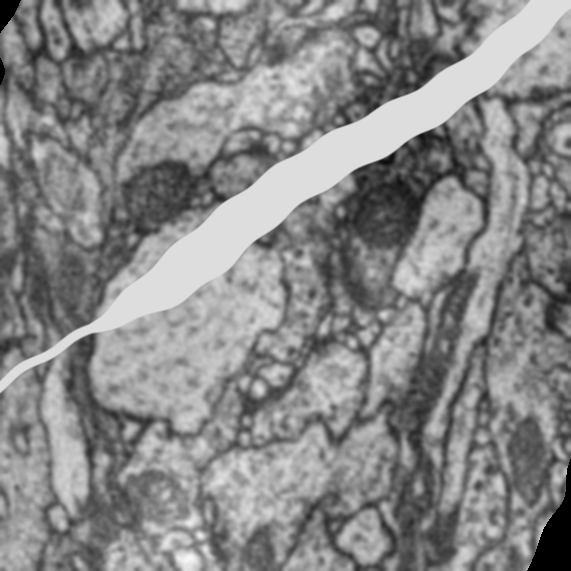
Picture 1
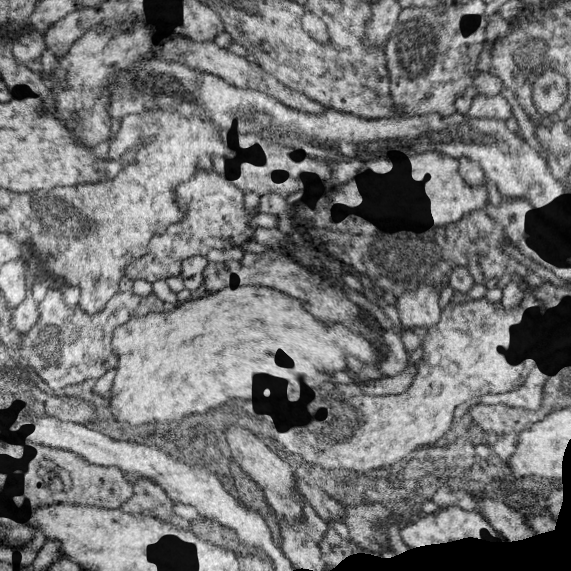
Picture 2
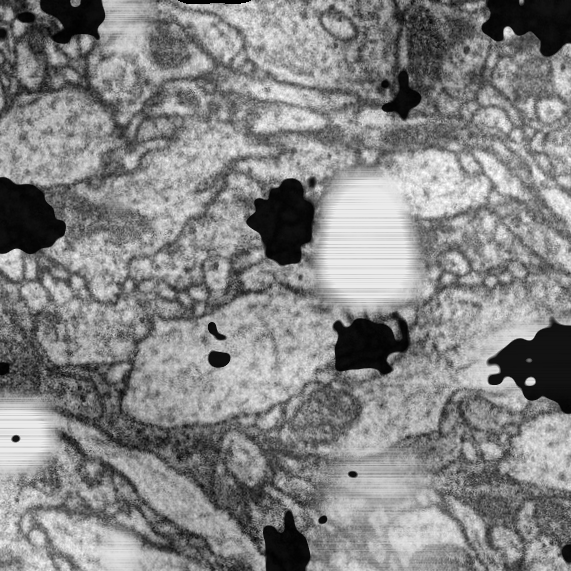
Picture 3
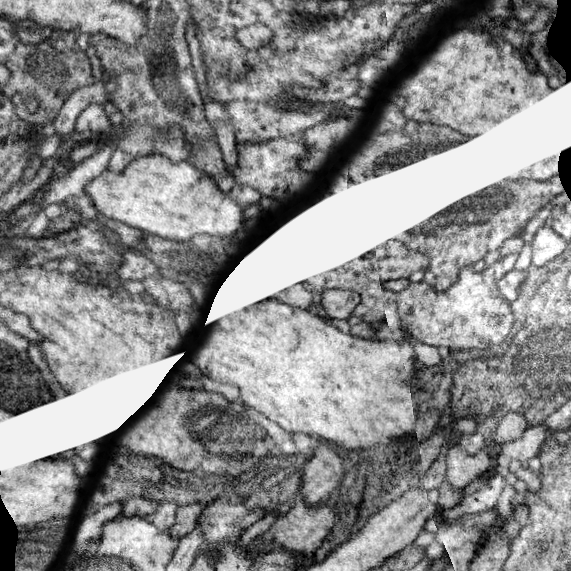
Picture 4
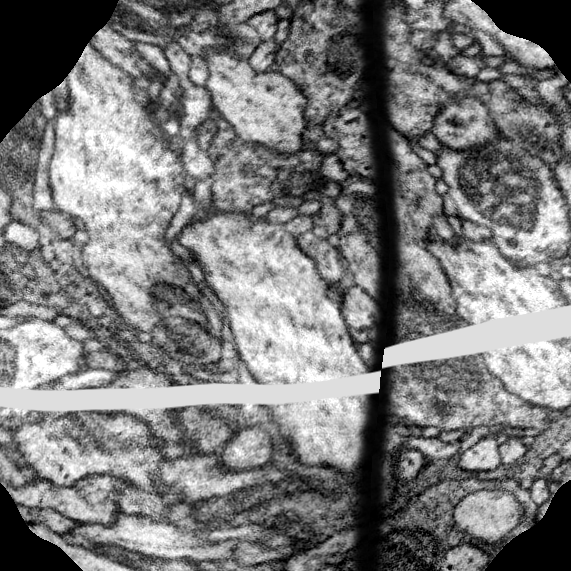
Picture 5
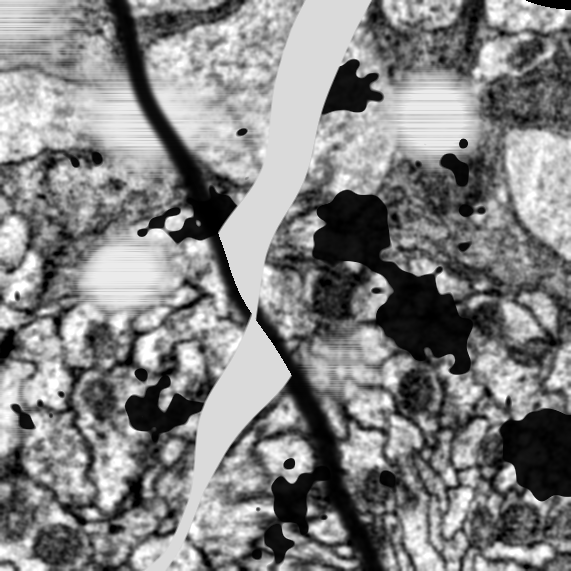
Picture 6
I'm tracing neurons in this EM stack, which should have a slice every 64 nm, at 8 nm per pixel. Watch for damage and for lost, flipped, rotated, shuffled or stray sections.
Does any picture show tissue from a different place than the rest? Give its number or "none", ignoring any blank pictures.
6

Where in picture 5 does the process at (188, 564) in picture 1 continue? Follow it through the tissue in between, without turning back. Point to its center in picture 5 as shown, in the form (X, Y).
(481, 456)

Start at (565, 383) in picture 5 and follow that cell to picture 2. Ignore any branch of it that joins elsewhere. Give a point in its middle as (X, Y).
(20, 145)

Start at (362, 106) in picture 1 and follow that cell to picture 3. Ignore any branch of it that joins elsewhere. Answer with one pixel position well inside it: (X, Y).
(451, 262)

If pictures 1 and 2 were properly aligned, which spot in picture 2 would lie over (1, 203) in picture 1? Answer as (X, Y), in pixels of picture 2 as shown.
(252, 553)

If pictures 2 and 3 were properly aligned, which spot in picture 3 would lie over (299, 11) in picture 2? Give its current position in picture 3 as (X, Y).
(315, 8)

